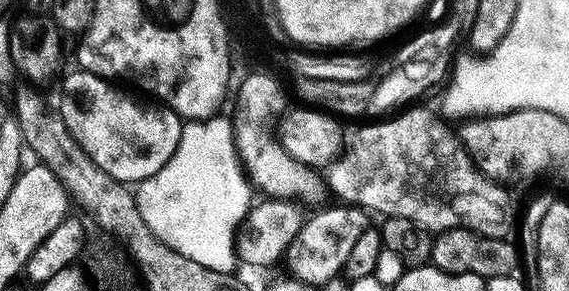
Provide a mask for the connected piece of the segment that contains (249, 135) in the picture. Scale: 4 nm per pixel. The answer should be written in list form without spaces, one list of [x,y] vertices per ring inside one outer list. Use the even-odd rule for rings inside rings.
[[[253,73],[237,87],[239,99],[235,102],[235,114],[233,113],[233,135],[239,164],[252,187],[258,193],[259,190],[263,193],[260,195],[271,200],[298,204],[303,208],[322,207],[326,203],[323,201],[329,198],[329,187],[324,175],[316,167],[301,164],[293,156],[289,156],[289,152],[285,152],[277,137],[276,127],[288,109],[287,98],[283,95],[282,84],[273,75],[265,73]]]

